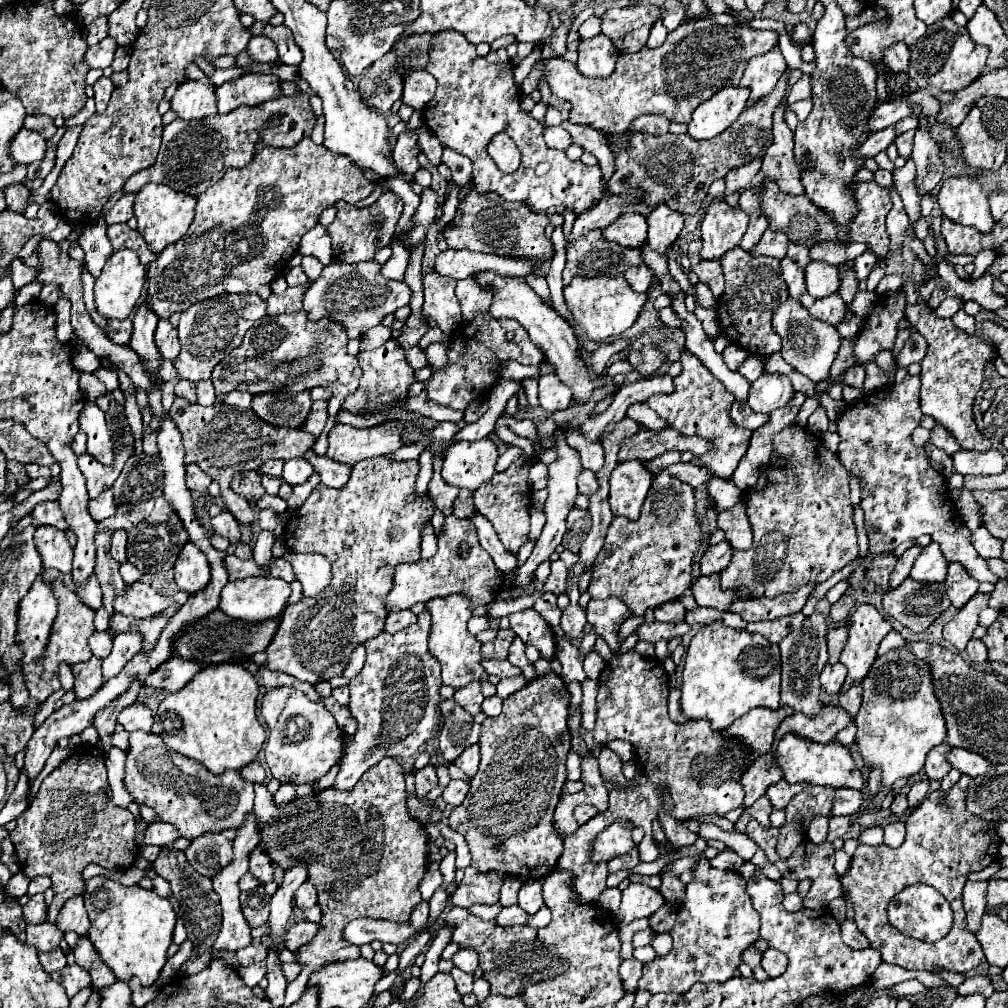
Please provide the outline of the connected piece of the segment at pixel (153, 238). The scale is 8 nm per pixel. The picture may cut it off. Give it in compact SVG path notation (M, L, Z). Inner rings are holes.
M148 183L136 193L134 215L138 219L138 231L142 233L144 241L148 243L148 249L152 249L152 253L160 253L166 245L174 243L186 235L186 231L194 219L194 205L196 205L196 199L192 195L178 193L164 185Z

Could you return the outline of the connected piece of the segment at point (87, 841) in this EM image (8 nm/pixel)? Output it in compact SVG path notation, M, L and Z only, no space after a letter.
M80 745L74 751L42 781L36 797L16 819L14 831L10 831L22 873L28 879L40 875L52 879L52 923L66 899L84 893L82 869L88 863L98 863L106 869L126 869L138 855L134 845L134 815L126 807L116 807L106 795L104 751L94 745Z

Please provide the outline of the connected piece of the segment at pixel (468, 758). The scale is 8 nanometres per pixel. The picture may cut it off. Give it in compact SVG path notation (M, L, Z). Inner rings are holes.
M472 745L472 747L464 749L464 751L462 751L462 755L454 761L454 765L456 765L456 767L460 767L460 769L468 775L468 779L472 779L472 777L476 775L476 771L478 771L478 763L480 763L478 745Z

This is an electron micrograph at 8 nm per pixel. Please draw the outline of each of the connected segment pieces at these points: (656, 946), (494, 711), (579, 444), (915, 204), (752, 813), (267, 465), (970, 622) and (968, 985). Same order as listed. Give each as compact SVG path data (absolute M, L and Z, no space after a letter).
M654 933L654 939L650 941L650 947L658 953L658 955L666 955L672 947L672 937L670 933Z
M498 695L486 697L484 703L482 703L482 711L484 711L488 717L496 717L496 715L500 715L500 711L502 711L502 699L500 699Z
M572 429L566 439L568 439L568 445L574 447L580 453L584 469L590 469L592 473L596 473L604 465L602 443L590 443L590 441L586 441L576 429Z
M912 159L906 161L902 169L894 169L894 185L904 201L904 209L910 217L910 231L914 231L914 221L920 217L920 193L916 187L916 165Z
M764 795L764 797L760 797L752 807L746 807L744 809L744 813L740 815L740 819L736 821L736 829L740 831L740 833L744 833L744 827L746 827L746 823L748 823L748 819L756 819L760 825L764 825L764 827L772 827L770 825L770 813L772 813L772 803L768 801L768 795Z
M270 459L270 461L264 461L264 463L262 463L260 473L266 473L266 475L270 475L270 477L282 481L282 477L280 477L282 467L284 467L284 461L274 461L274 459Z
M976 593L956 615L952 621L944 625L944 639L952 643L958 651L966 649L966 643L972 637L972 631L978 627L978 613L988 607L988 595Z
M974 975L974 977L968 978L958 986L957 992L961 995L982 993L984 997L990 997L990 995L994 993L994 989L992 989L992 983L990 983L988 977L984 977L984 975Z

